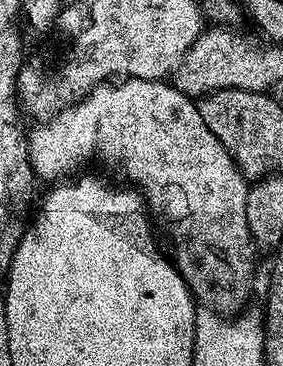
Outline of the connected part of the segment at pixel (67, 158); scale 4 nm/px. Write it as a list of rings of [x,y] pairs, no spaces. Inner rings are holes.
[[[122,77],[101,83],[77,103],[63,107],[56,117],[39,123],[42,124],[28,135],[30,163],[39,180],[61,180],[73,163],[90,154],[103,155],[108,162],[118,163],[119,169],[135,183],[131,184],[140,192],[149,214],[157,222],[159,219],[166,223],[172,234],[178,235],[174,239],[172,262],[190,286],[190,294],[195,300],[203,308],[223,317],[233,317],[247,306],[256,252],[246,212],[248,180],[228,149],[220,145],[216,133],[204,125],[204,117],[200,117],[198,104],[191,96],[177,91],[170,81]]]

